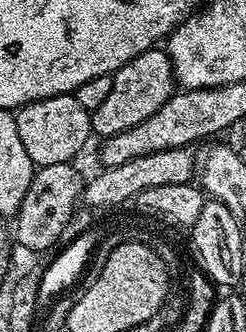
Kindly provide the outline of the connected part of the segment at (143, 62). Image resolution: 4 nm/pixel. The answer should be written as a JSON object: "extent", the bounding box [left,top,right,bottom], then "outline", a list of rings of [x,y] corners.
{"extent":[91,46,175,138],"outline":[[[154,46],[143,54],[131,58],[119,71],[112,73],[111,91],[100,104],[99,110],[91,114],[93,121],[92,135],[97,138],[123,134],[131,126],[139,126],[146,118],[151,118],[167,98],[175,91],[173,68],[169,65],[169,54],[164,47]]]}

